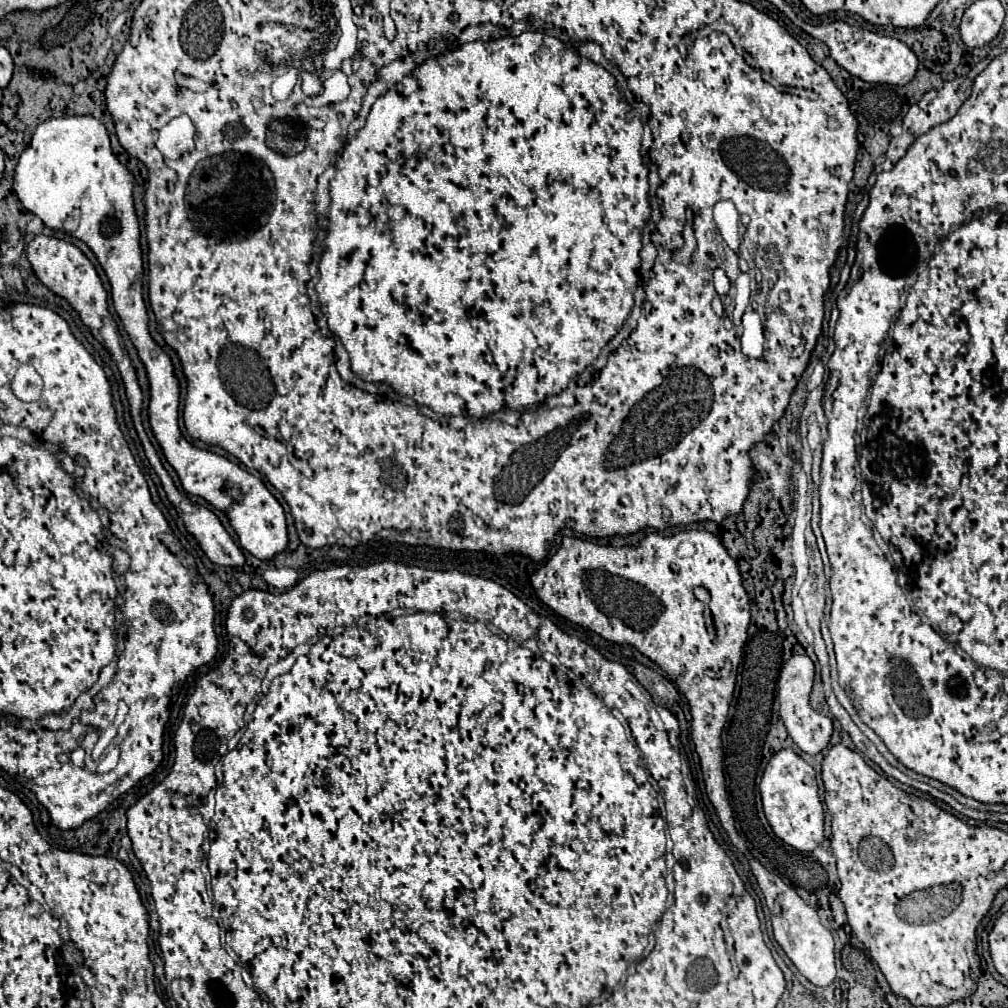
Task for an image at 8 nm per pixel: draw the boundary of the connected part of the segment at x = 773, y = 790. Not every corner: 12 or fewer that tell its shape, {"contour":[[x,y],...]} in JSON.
{"contour":[[792,748],[766,764],[762,808],[800,852],[824,840],[816,772]]}

